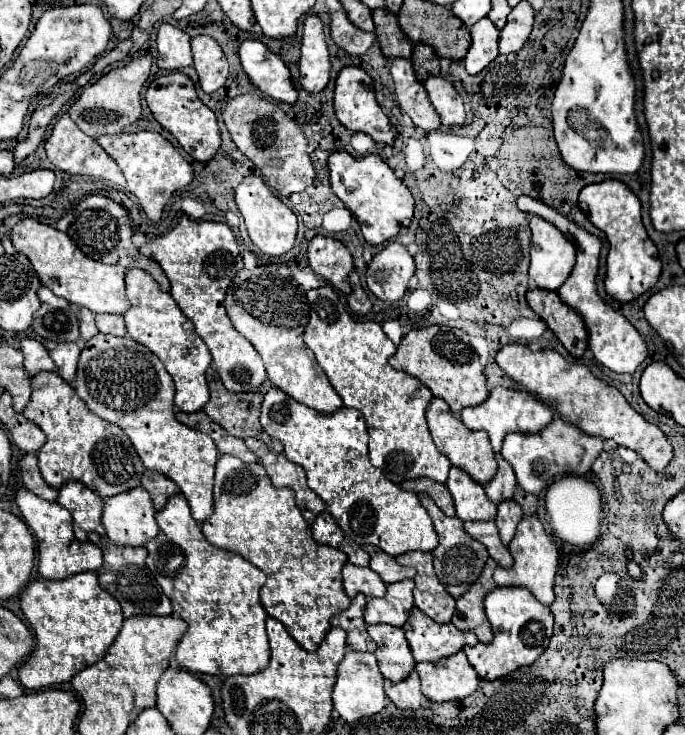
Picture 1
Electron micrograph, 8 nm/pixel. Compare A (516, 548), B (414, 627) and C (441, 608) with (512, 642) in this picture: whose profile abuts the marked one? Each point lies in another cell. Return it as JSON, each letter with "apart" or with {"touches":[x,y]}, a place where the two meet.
{"A":{"touches":[528,591]},"B":{"touches":[470,645]},"C":"apart"}

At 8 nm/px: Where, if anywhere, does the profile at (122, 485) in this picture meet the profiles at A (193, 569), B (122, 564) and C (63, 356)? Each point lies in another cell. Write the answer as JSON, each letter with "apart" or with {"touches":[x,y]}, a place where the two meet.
{"A":"apart","B":"apart","C":{"touches":[63,379]}}

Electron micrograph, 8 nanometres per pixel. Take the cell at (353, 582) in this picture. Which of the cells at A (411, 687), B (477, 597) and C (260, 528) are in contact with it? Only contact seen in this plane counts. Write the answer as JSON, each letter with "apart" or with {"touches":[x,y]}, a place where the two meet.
{"A":"apart","B":"apart","C":{"touches":[342,582]}}

